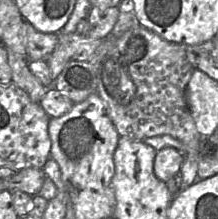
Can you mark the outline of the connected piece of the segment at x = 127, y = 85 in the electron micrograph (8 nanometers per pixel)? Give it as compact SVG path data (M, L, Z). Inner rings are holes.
M138 25L120 36L110 32L102 39L90 61L97 77L97 93L120 136L143 141L149 137L169 135L184 145L181 191L198 179L201 136L185 99L186 86L195 70L187 58L186 47L166 41Z

